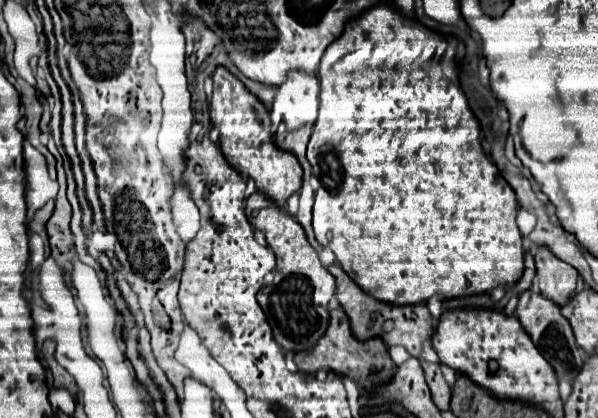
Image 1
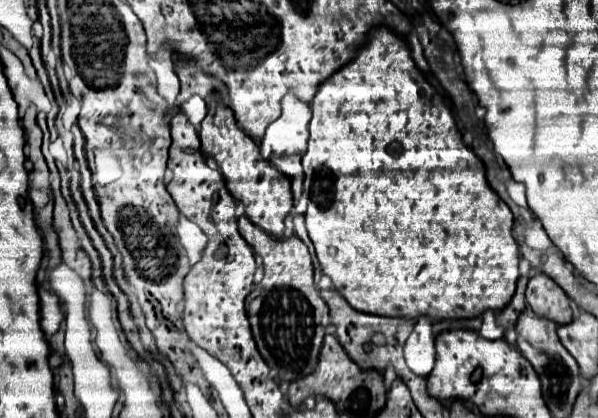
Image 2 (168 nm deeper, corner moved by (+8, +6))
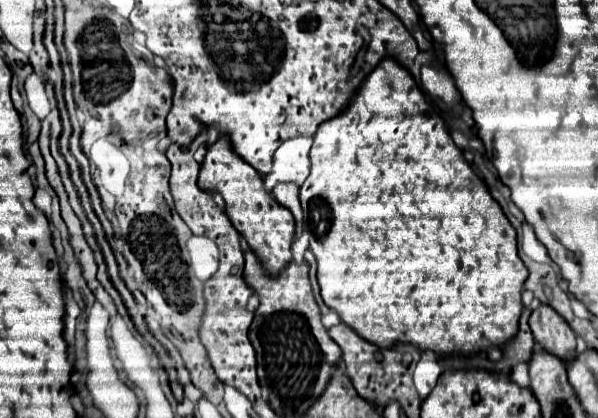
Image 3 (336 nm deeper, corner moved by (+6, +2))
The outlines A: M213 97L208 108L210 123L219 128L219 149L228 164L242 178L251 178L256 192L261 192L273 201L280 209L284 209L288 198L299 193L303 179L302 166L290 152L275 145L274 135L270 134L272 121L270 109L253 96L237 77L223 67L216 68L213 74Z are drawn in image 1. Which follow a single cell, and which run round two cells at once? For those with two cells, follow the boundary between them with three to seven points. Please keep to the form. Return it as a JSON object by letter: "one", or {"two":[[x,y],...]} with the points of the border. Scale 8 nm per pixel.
{"A":"one"}

